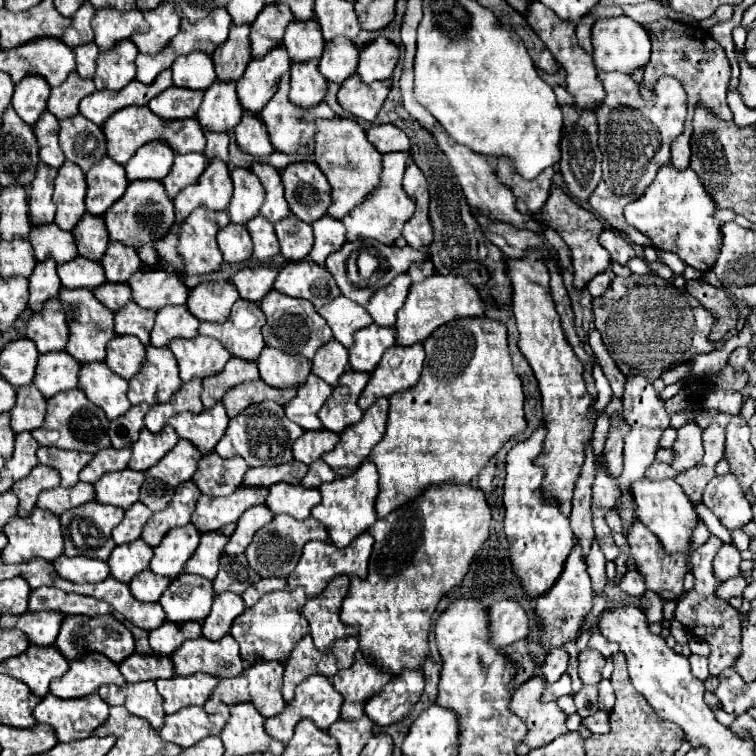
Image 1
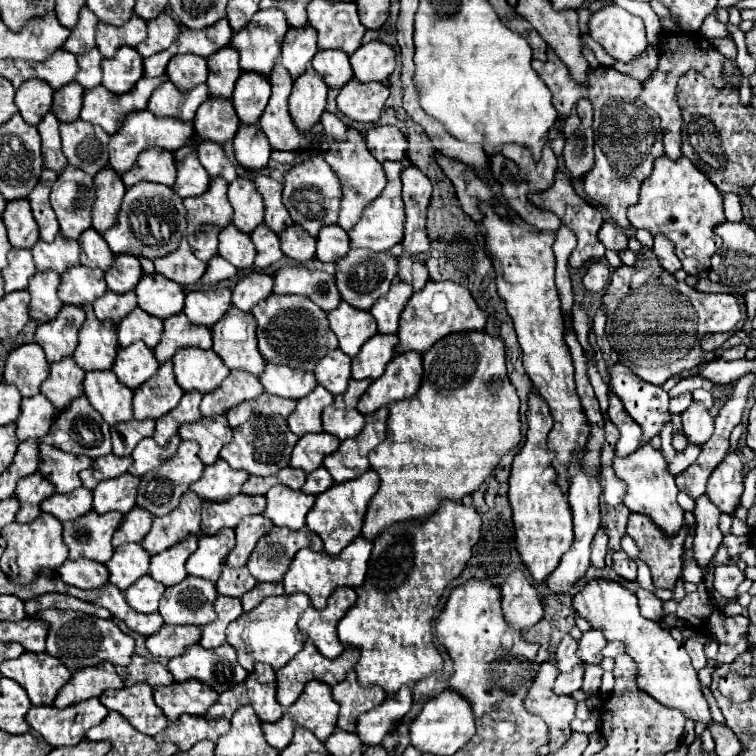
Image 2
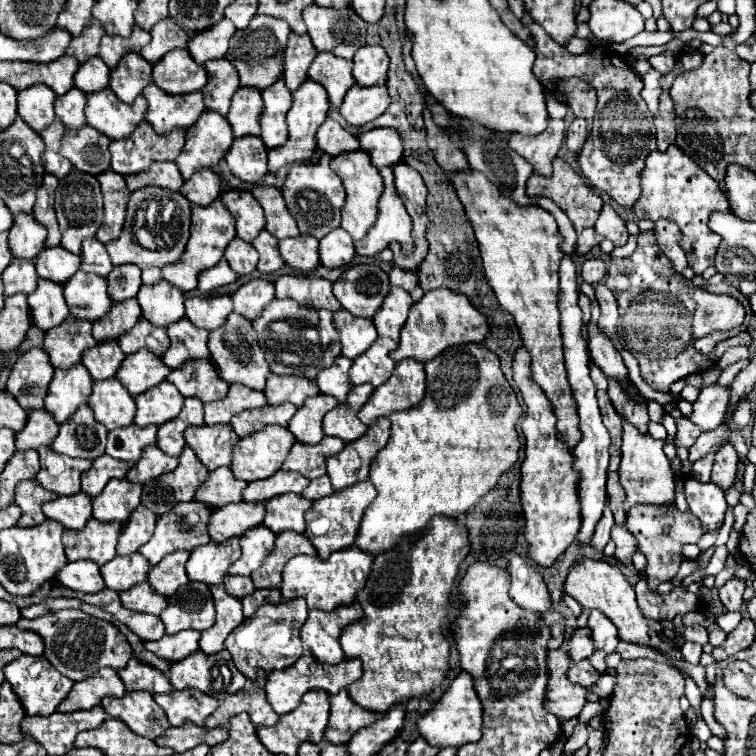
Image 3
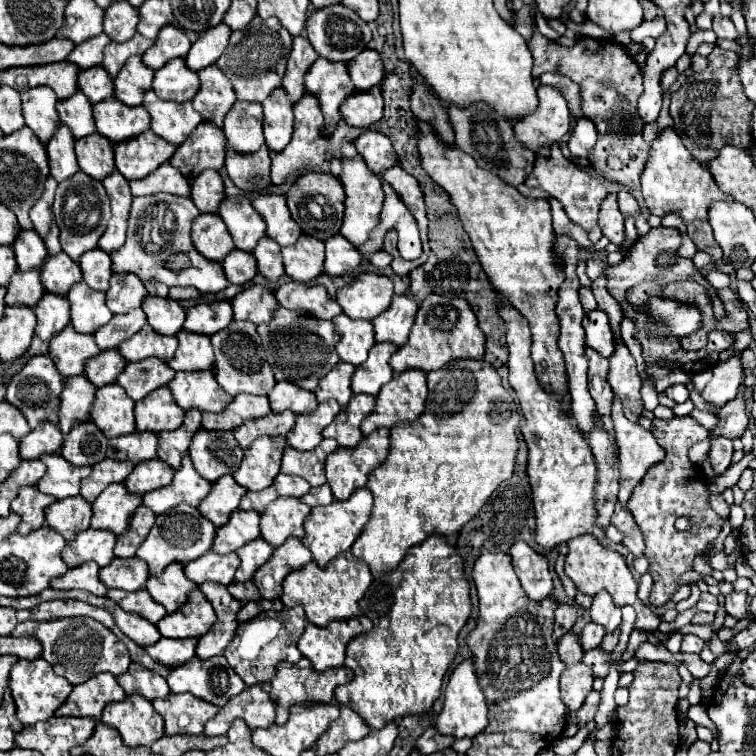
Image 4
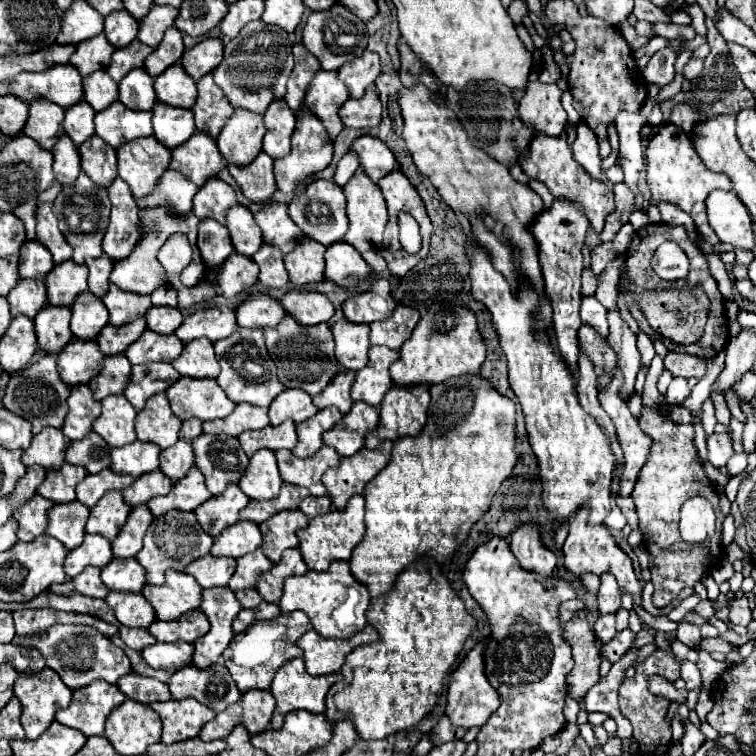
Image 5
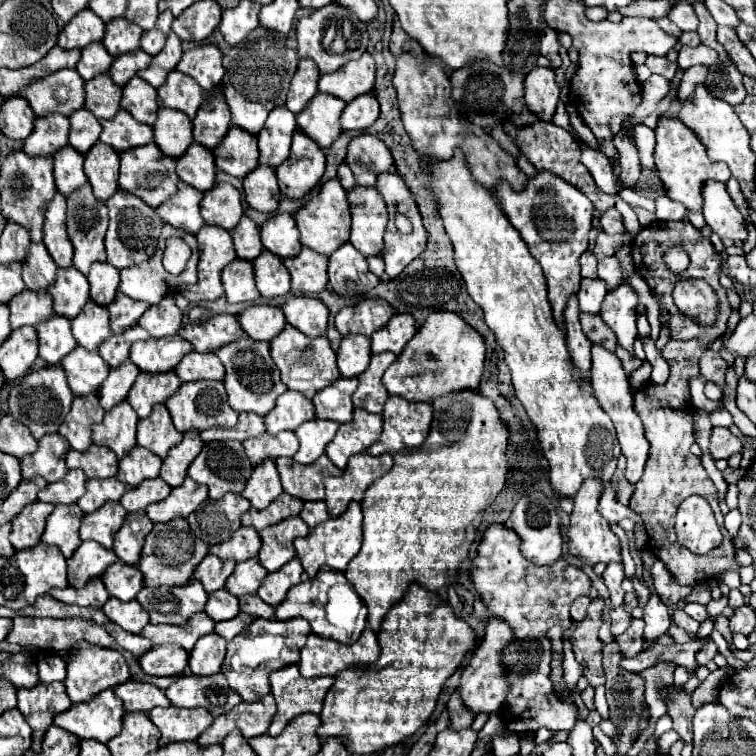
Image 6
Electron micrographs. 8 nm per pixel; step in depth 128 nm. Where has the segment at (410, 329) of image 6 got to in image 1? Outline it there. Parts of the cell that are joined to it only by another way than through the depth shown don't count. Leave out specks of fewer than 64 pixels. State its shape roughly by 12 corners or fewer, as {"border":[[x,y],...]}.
{"border":[[396,276],[366,310],[378,326],[394,326],[412,280]]}

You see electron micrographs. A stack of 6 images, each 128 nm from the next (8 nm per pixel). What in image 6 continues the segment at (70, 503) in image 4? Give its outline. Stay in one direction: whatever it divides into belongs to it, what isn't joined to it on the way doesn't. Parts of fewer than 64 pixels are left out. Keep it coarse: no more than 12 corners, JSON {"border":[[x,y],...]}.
{"border":[[78,504],[56,506],[42,542],[66,558],[80,546],[84,512]]}

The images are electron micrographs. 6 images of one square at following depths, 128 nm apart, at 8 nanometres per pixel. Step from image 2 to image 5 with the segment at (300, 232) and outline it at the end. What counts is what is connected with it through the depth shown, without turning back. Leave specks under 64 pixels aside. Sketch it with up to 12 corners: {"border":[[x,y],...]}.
{"border":[[302,236],[284,254],[294,286],[324,280],[326,248]]}

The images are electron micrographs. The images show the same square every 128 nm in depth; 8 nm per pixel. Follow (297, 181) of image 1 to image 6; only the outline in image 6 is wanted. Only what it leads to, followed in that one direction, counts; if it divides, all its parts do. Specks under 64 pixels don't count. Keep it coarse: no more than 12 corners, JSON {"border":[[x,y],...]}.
{"border":[[338,178],[294,214],[300,242],[328,256],[350,236]]}

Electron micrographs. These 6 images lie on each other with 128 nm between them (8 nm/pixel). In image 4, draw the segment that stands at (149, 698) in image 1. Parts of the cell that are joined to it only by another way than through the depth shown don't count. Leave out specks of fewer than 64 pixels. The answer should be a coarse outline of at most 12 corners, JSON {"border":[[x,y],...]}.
{"border":[[140,694],[112,702],[102,722],[126,746],[150,746],[164,720]]}

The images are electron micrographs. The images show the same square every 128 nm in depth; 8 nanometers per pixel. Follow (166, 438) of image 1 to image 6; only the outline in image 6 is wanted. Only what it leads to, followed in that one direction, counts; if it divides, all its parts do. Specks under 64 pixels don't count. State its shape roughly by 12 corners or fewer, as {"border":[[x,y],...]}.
{"border":[[160,478],[144,480],[120,498],[126,512],[164,500],[172,488]]}

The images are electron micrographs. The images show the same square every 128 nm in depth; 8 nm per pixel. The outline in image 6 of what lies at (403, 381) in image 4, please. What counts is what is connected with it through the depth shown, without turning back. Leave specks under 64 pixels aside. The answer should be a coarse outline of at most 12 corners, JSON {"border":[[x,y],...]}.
{"border":[[390,396],[380,442],[370,454],[418,448],[430,430],[432,404]]}

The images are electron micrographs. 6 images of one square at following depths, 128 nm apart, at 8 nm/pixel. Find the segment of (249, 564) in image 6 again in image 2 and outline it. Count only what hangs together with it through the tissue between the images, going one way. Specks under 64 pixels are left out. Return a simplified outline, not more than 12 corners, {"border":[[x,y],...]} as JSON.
{"border":[[248,516],[236,526],[236,546],[228,566],[248,562],[256,542],[270,530],[264,516]]}

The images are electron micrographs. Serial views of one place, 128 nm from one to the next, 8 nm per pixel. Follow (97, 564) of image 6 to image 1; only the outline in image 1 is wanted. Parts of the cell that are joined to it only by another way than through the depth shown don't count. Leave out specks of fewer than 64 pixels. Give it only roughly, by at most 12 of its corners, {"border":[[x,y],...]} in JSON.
{"border":[[96,498],[60,514],[66,556],[108,560],[124,510]]}

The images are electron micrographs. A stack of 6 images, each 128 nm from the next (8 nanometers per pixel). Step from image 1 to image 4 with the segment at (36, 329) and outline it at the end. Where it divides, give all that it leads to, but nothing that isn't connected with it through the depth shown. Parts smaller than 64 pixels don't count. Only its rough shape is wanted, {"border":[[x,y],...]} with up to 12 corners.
{"border":[[66,324],[50,340],[48,356],[68,378],[84,374],[98,352],[94,336]]}

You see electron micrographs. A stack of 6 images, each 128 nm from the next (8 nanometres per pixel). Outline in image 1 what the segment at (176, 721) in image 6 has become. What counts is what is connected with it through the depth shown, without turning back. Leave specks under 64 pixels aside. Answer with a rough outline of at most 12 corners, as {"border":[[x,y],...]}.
{"border":[[208,674],[156,680],[164,712],[204,706],[218,680]]}

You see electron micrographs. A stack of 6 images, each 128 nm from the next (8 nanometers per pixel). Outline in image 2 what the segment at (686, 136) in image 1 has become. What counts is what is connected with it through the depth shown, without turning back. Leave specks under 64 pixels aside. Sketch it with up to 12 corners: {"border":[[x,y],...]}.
{"border":[[664,32],[640,100],[660,114],[664,150],[682,156],[678,78],[724,88],[724,56],[698,32]]}

